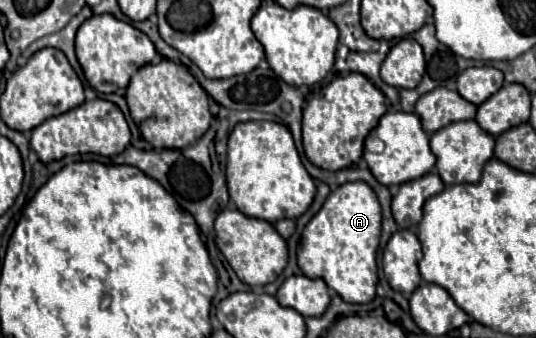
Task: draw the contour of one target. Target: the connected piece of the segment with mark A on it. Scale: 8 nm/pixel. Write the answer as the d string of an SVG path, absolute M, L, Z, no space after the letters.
M354 181L336 187L302 231L298 249L302 273L308 279L322 279L346 303L370 303L376 297L378 283L376 251L380 243L380 221L380 203L370 185Z

